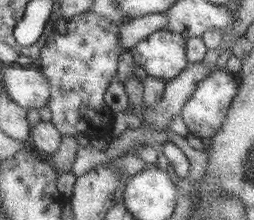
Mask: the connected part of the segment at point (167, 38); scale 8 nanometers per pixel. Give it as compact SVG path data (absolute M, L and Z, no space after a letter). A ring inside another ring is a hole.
M170 29L158 30L131 49L135 64L143 67L150 76L166 81L176 78L190 64L187 39Z

